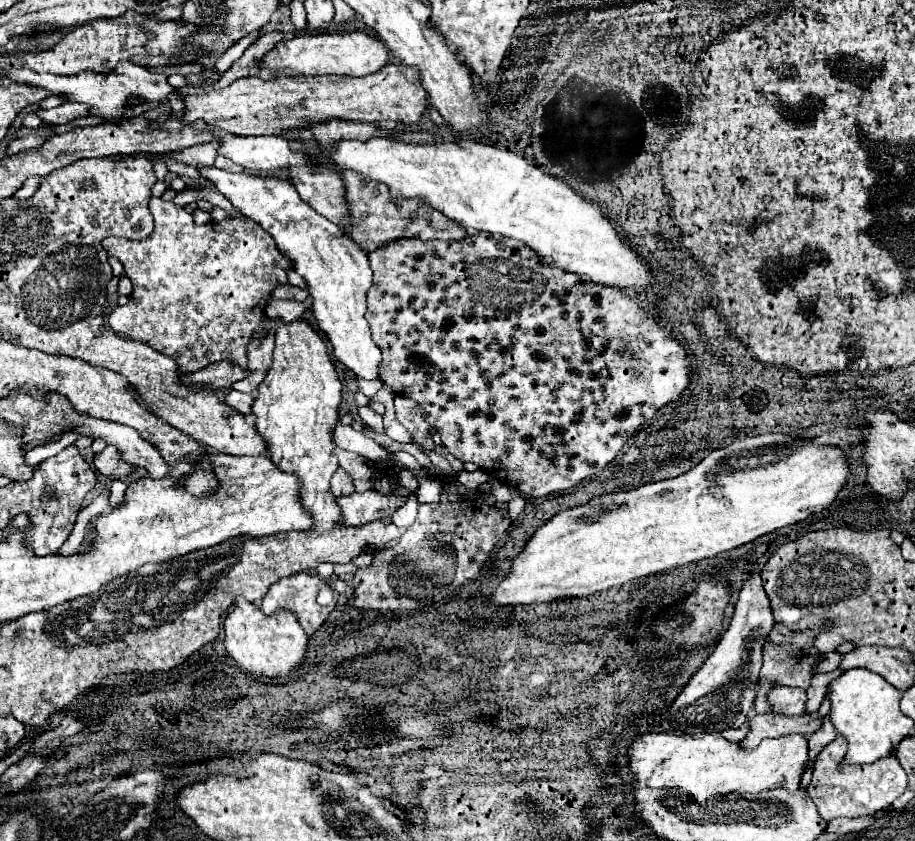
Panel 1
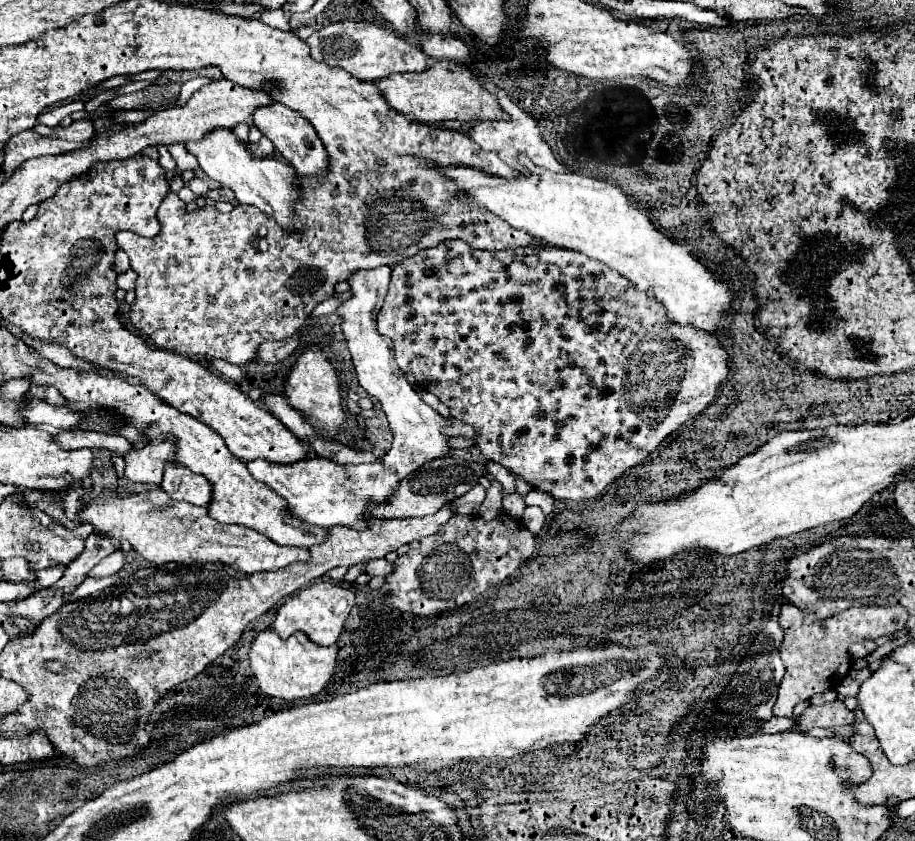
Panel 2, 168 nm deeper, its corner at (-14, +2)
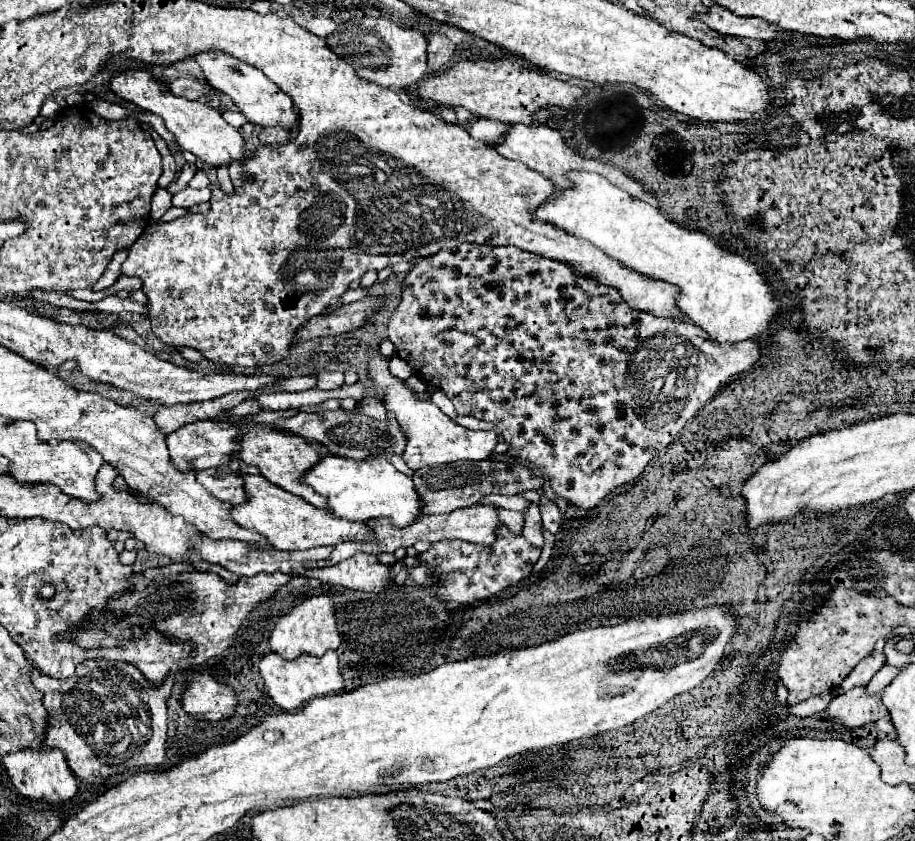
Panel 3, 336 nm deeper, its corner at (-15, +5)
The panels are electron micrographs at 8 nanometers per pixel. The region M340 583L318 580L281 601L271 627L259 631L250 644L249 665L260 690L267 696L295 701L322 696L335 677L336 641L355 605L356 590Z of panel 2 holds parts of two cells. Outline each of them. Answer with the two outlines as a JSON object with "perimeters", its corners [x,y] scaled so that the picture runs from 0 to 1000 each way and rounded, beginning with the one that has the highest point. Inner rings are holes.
{"perimeters":[[[[354,688],[342,692],[342,694],[307,715],[307,721],[303,724],[296,746],[304,754],[304,757],[309,760],[314,760],[319,754],[329,753],[348,768],[367,767],[383,725],[388,719],[389,702],[387,699],[378,702],[380,699],[385,700],[385,698]]],[[[297,746],[283,750],[273,766],[272,791],[284,820],[292,828],[322,834],[352,828],[366,805],[369,769],[348,768],[332,754],[322,753],[314,760],[304,757]]]]}

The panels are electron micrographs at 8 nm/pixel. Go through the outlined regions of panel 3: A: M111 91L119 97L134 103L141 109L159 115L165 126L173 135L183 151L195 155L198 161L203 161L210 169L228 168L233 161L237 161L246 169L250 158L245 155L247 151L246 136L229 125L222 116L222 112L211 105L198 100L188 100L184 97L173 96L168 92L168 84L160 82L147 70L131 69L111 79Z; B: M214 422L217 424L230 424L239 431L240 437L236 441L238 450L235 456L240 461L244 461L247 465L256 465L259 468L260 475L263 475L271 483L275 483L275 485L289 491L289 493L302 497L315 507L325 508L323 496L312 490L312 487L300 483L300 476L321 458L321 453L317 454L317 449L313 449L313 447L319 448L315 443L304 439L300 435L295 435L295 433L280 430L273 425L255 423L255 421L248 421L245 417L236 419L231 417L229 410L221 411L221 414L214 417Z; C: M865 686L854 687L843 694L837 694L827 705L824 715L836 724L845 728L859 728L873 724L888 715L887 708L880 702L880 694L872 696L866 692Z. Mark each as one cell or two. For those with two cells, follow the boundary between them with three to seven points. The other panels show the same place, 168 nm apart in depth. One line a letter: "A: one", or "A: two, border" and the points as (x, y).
A: one
B: one
C: one

